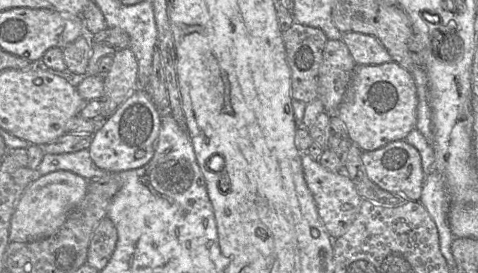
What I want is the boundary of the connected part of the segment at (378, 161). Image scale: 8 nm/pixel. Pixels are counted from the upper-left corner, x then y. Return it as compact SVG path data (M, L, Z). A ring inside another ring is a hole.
M406 140L393 141L373 150L363 151L361 160L367 177L379 188L404 196L408 201L420 201L426 173L419 152Z

